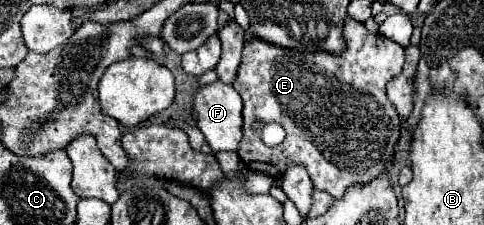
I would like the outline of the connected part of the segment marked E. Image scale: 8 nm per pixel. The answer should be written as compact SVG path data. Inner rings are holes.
M347 17L343 25L345 53L329 55L329 53L297 53L293 49L281 49L277 45L269 45L261 41L257 35L245 43L243 61L237 69L237 77L233 87L243 97L243 141L239 147L239 157L249 171L265 173L273 179L285 175L285 169L293 165L303 165L319 191L327 191L335 199L341 199L343 193L351 185L369 183L381 175L385 165L393 159L395 143L399 139L401 119L395 107L387 101L385 85L389 79L397 77L405 63L405 49L383 37L381 33L369 33L363 23ZM277 121L283 125L287 137L277 147L263 145L259 133L253 131L255 123L271 123Z

